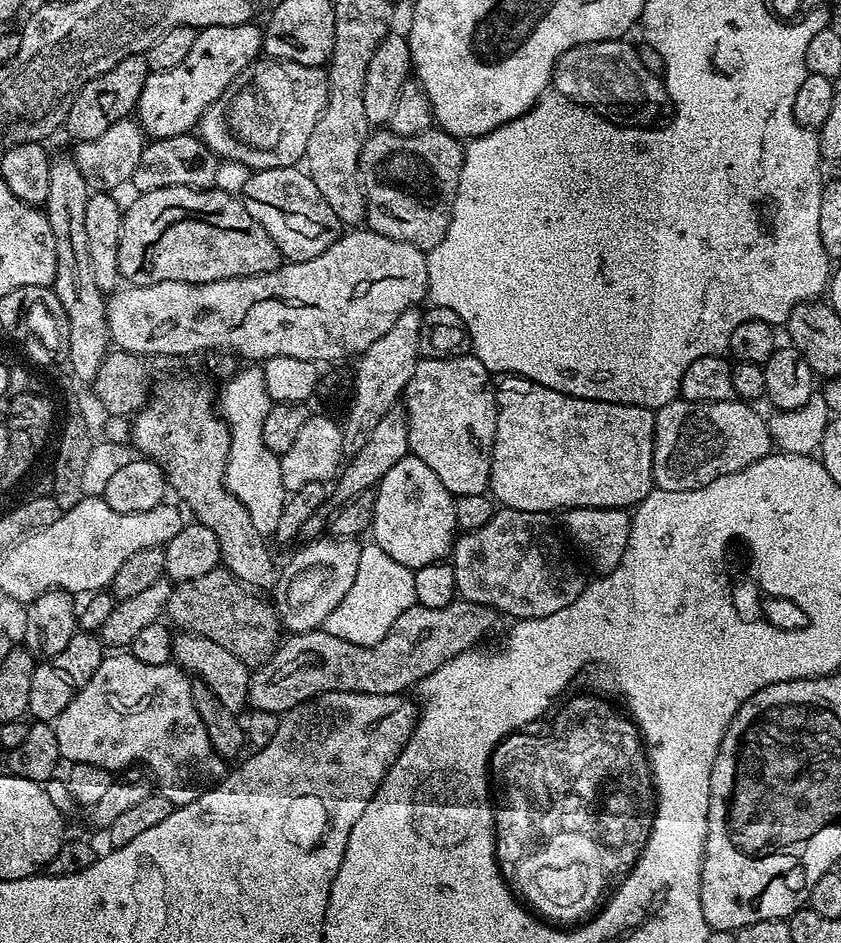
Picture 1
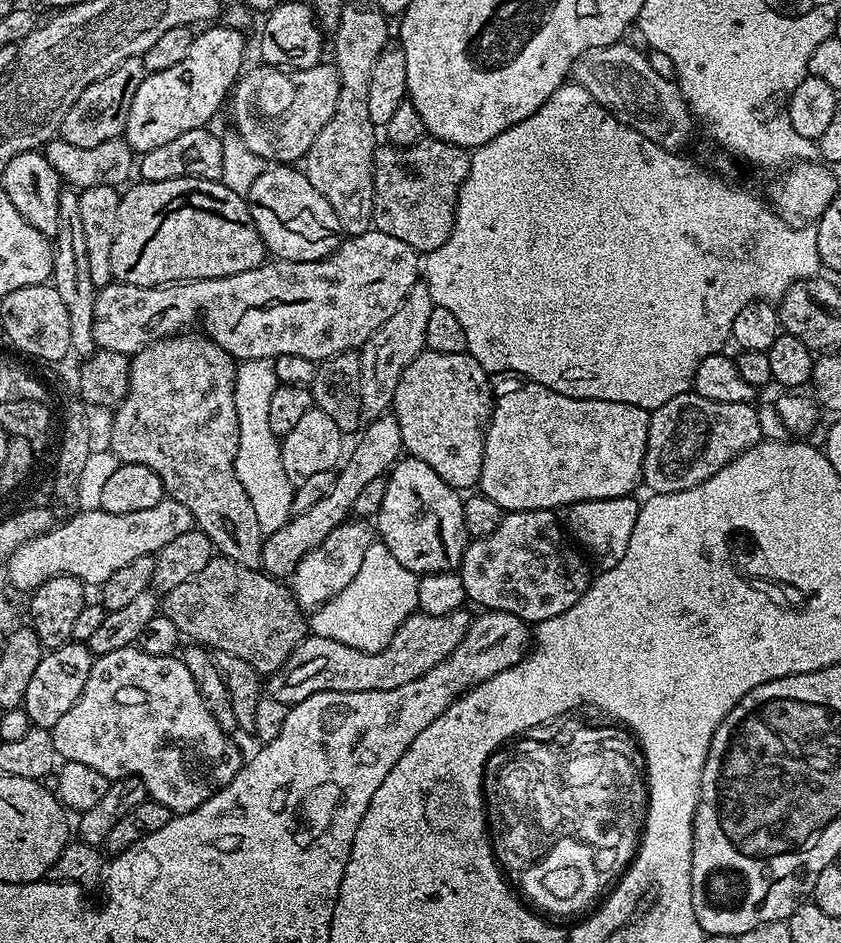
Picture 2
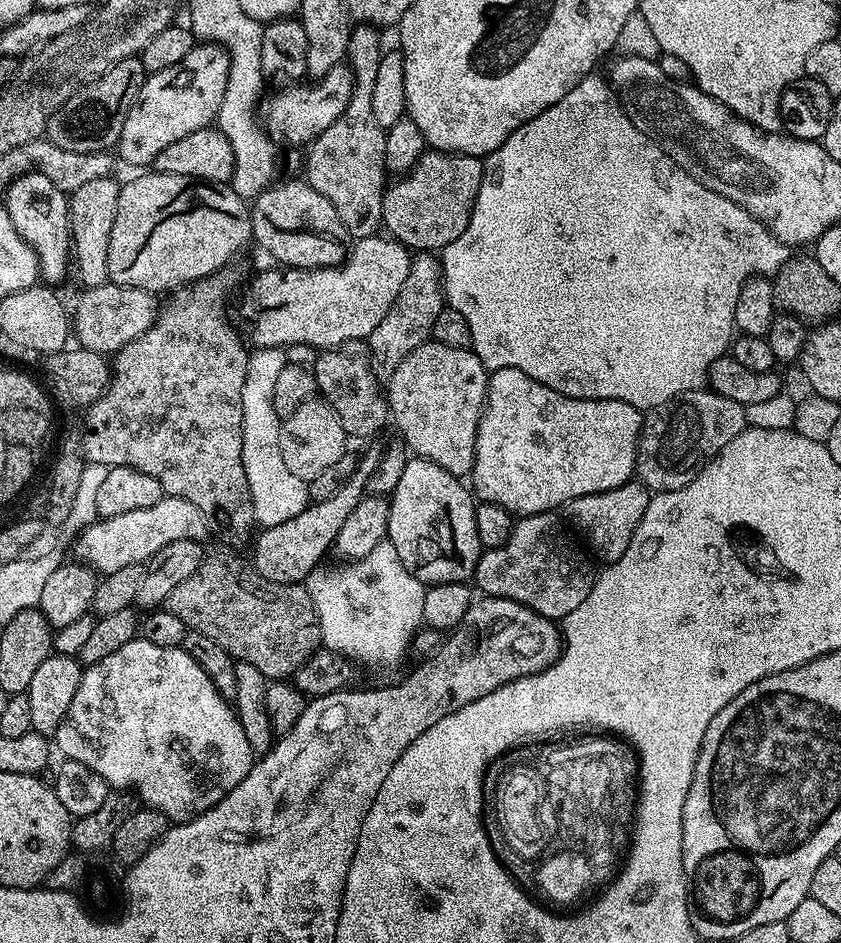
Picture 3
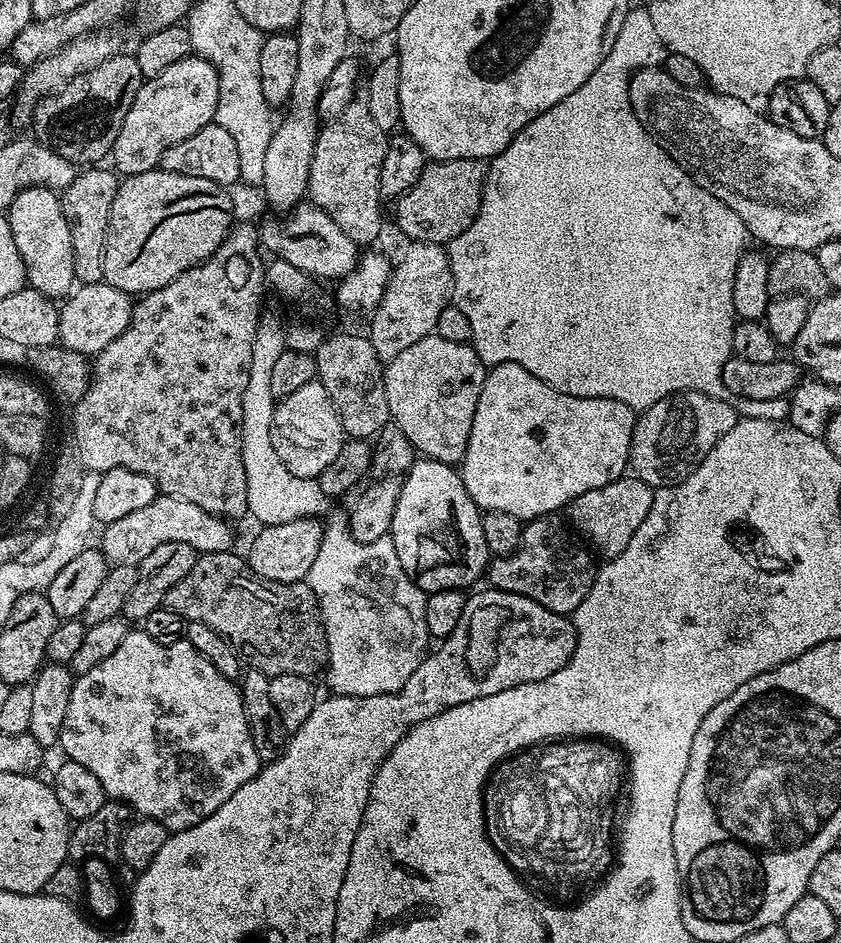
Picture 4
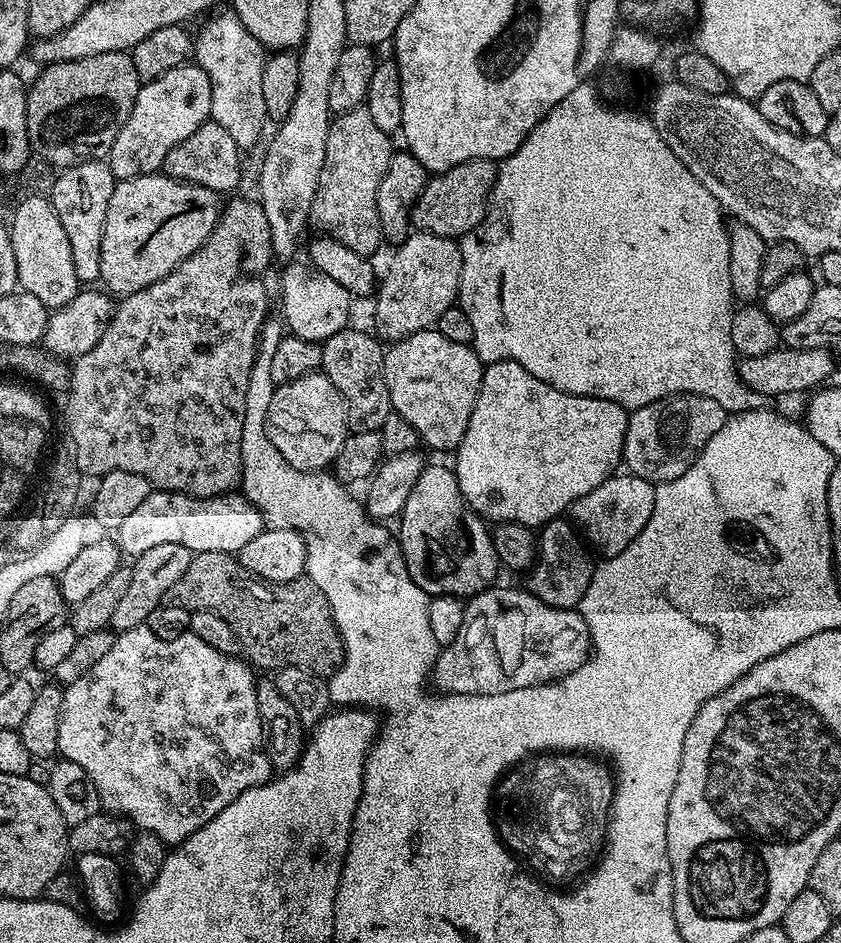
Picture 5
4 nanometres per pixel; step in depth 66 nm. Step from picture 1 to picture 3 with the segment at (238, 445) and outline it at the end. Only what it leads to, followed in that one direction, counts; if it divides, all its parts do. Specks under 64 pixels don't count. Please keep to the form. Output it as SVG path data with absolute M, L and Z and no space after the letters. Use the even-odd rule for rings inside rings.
M257 348L248 357L246 382L242 382L242 458L254 502L256 524L260 526L286 522L286 518L302 514L302 510L310 503L307 483L290 474L280 453L282 417L274 410L274 378L282 374L285 363L285 349Z

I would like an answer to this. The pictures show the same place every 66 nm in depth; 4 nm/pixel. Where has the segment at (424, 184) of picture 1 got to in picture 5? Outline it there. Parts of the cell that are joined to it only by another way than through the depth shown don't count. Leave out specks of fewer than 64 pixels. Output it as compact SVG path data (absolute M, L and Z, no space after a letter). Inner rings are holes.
M471 160L433 175L412 208L413 225L421 232L459 238L483 222L496 181L497 161Z

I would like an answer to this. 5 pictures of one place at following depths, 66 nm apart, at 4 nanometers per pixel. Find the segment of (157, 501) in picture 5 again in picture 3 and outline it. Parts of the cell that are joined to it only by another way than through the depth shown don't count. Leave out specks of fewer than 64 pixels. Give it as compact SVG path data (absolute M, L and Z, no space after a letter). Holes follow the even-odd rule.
M165 495L154 506L146 506L146 510L133 510L127 514L118 514L118 518L97 518L90 527L79 533L79 559L89 568L100 574L114 570L122 570L122 566L134 566L151 561L153 556L162 550L162 546L170 546L170 542L179 540L205 539L210 525L194 506L194 502L186 502L186 498Z

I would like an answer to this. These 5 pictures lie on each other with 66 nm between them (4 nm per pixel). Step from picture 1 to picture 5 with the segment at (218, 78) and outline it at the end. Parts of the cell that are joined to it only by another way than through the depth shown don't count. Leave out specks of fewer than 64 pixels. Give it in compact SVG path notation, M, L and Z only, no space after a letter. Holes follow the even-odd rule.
M195 62L166 70L166 74L141 83L130 118L126 118L122 130L118 130L118 138L114 138L114 146L107 154L110 170L117 180L159 173L166 162L166 154L170 154L178 142L186 142L198 126L209 120L210 114L210 78Z

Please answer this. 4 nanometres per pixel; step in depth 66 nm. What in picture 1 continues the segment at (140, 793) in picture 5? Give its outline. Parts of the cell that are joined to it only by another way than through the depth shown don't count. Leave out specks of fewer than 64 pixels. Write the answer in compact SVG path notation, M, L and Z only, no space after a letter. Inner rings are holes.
M124 650L117 651L115 654L105 655L103 662L98 666L98 670L94 670L94 678L90 678L90 682L86 682L86 686L77 688L76 697L70 702L70 706L66 706L66 710L62 710L62 714L58 714L58 718L54 722L54 727L56 729L56 737L58 738L58 750L65 761L72 764L102 766L107 772L113 774L119 773L121 770L127 769L129 766L139 762L151 773L154 777L155 787L161 793L167 795L168 801L173 806L194 802L213 781L219 782L226 775L226 767L224 768L224 764L226 764L225 757L217 756L216 751L212 748L210 738L206 734L206 726L202 726L202 718L198 718L198 710L194 706L194 698L192 697L192 680L189 673L172 662L163 664L162 666L150 666L146 662L134 658Z

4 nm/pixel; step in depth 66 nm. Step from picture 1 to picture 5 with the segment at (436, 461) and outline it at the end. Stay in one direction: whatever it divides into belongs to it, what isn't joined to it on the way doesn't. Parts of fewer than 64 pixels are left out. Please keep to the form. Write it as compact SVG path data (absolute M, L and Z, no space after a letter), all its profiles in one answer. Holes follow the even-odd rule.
M427 328L395 341L384 354L384 377L393 413L406 418L406 422L414 426L424 448L437 448L440 452L451 453L460 447L470 426L470 414L474 414L474 402L478 398L484 369L485 365L481 364L478 354L471 346L462 342L450 342L450 338L437 332L435 328Z

